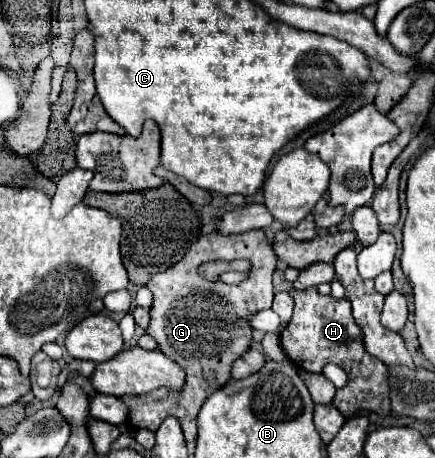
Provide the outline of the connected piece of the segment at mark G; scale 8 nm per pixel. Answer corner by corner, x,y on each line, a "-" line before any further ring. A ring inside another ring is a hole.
251,230
251,232
243,232
243,234
221,234
221,232
211,232
207,236
201,236
189,250
187,254
173,264
171,268
167,268
165,272
159,272
155,276
151,276
151,280
147,282
147,288
153,292
153,306
151,306
151,320
147,326
147,334
151,338
157,340
159,350
163,354
167,354
173,362
177,362
187,378
183,388
171,390
171,388
157,388
153,394
147,392
143,396
131,396
125,394
121,400
125,400
125,404
129,406
129,424
135,428
147,428
147,430
157,430
159,424
167,418
167,416
177,416
185,434
187,442
195,442
197,438
197,414
203,406
203,402
219,388
223,388
229,380
231,380
231,366
233,362
251,346
251,324
249,324
249,316
271,308
273,302
273,286
271,286
271,276
275,272
275,264
277,264
277,256
273,254
273,248
265,236
263,230
-
237,258
245,258
251,262
251,270
249,276
237,284
225,284
221,280
217,282
209,282
205,278
199,276
199,266
205,264
207,260
237,260

